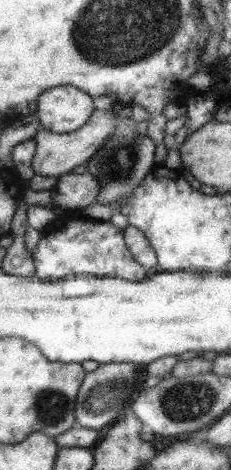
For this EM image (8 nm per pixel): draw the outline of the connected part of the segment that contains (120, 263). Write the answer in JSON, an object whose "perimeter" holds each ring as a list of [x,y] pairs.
{"perimeter":[[[66,214],[43,230],[40,246],[34,249],[35,275],[42,281],[56,281],[68,275],[91,274],[97,277],[116,277],[142,280],[148,269],[132,256],[126,246],[123,229],[110,221],[82,219],[78,214]]]}

